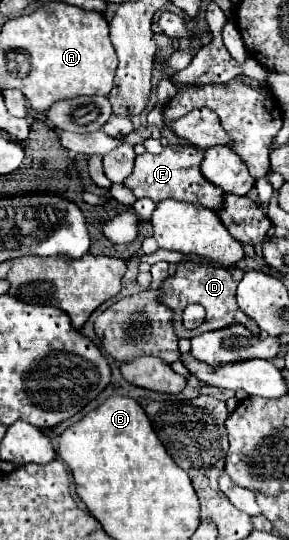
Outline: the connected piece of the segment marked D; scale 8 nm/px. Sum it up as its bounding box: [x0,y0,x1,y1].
[159,260,261,338]

